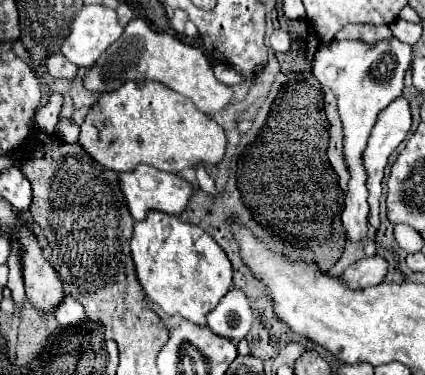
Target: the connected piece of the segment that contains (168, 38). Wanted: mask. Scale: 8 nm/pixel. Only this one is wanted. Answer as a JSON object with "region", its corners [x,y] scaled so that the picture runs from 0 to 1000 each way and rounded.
{"region":[[[329,45],[311,51],[292,72],[287,99],[273,115],[264,115],[264,125],[254,125],[254,136],[245,147],[235,147],[235,157],[198,200],[193,221],[207,243],[254,248],[254,243],[278,237],[301,211],[315,211],[315,216],[358,211],[358,216],[386,221],[391,232],[452,264],[456,280],[485,307],[499,307],[499,301],[527,291],[546,264],[546,237],[504,205],[499,168],[480,147],[475,131],[438,120],[400,88],[362,83]]]}

